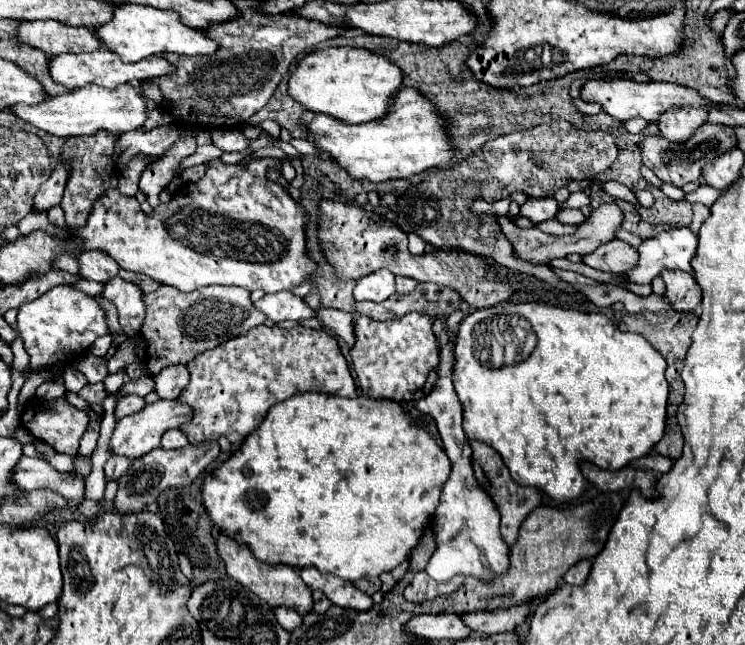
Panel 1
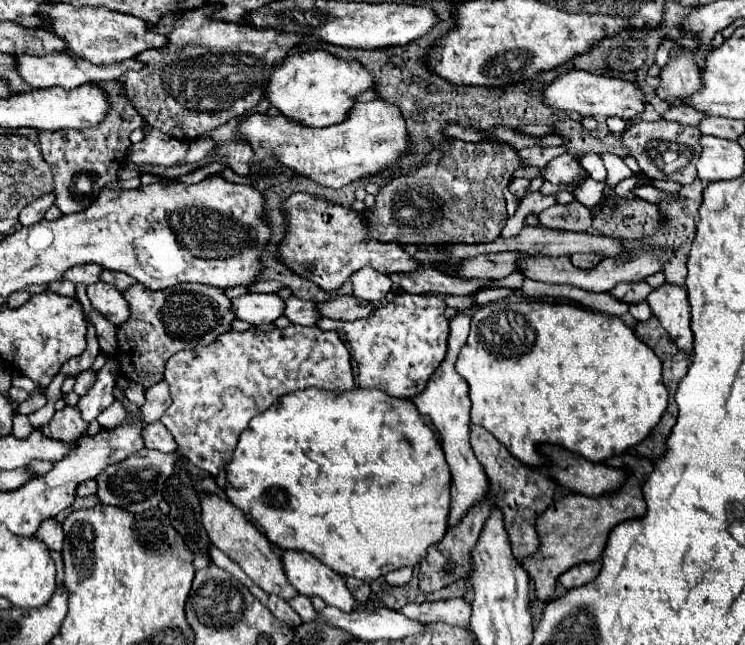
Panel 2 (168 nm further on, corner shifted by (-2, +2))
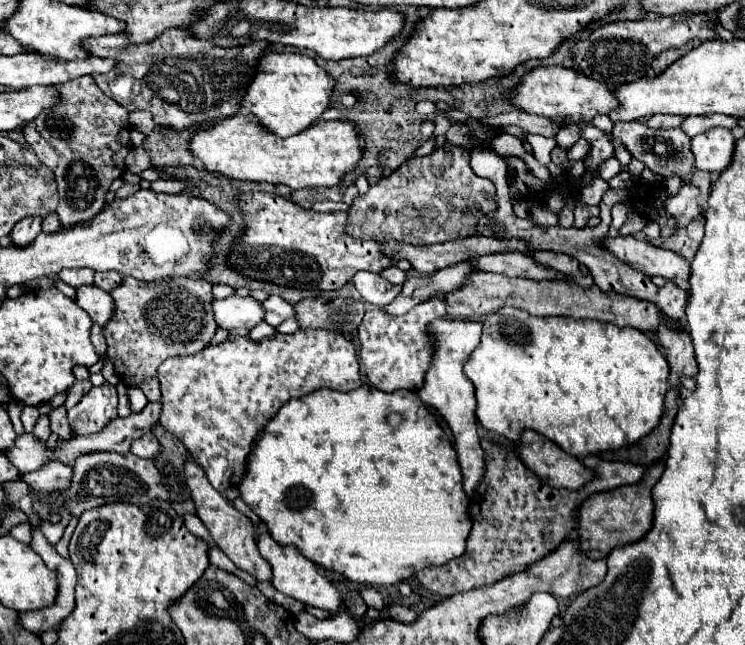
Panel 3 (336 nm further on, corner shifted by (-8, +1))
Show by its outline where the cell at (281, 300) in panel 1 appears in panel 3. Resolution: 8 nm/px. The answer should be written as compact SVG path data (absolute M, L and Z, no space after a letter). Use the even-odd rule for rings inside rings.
M227 297L213 301L213 313L219 327L225 329L253 329L255 325L263 323L265 309L261 309L263 303L259 303L253 297Z

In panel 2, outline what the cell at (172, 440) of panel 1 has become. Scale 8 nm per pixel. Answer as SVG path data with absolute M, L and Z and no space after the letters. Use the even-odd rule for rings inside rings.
M155 422L151 426L145 426L141 438L143 438L145 448L159 450L159 452L177 452L173 436L167 432L167 428L163 428L161 422Z

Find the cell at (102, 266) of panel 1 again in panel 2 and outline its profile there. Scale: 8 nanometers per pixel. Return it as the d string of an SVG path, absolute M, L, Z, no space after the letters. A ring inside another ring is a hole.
M81 264L79 268L69 268L63 274L63 278L67 278L69 282L73 282L75 286L77 284L89 286L89 284L99 282L99 274L101 274L101 268L97 264Z

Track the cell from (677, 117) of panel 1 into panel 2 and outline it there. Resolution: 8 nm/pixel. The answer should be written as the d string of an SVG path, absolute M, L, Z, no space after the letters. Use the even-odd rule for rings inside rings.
M679 48L679 56L669 56L667 64L661 68L661 84L655 90L659 98L665 102L675 102L691 96L691 92L699 90L701 78L697 70L697 62L691 52Z

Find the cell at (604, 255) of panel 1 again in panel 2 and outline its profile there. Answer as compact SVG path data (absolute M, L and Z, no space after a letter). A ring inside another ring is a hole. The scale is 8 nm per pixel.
M575 254L569 258L573 266L579 266L579 268L593 268L595 264L599 264L601 256L595 256L595 254Z

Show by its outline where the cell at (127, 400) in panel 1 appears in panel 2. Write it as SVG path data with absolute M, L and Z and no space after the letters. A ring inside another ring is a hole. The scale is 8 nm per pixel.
M115 400L113 404L111 404L111 408L109 410L105 410L101 416L99 416L99 424L101 426L105 426L105 428L111 428L111 426L115 426L115 424L119 424L119 422L123 422L125 420L125 416L127 416L127 412L125 412L125 408L121 406L121 402L119 400Z

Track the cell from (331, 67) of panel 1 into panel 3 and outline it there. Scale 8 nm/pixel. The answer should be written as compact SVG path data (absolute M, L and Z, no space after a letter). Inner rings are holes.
M267 53L259 61L259 73L247 89L241 107L249 109L261 125L279 137L291 137L309 129L329 109L335 81L309 55L301 53Z

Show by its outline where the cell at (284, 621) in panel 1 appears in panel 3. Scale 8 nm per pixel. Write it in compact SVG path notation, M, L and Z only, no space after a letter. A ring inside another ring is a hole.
M187 513L187 515L183 515L183 519L185 519L185 527L195 535L195 537L199 537L199 539L203 539L209 547L213 547L215 545L215 541L213 541L213 537L209 535L209 531L203 527L203 523L197 519L197 515L191 515L191 513Z

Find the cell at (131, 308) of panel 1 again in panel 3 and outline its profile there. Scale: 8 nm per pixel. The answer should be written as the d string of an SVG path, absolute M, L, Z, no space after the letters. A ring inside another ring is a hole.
M95 285L77 289L77 305L85 309L91 321L101 327L113 319L113 297Z

